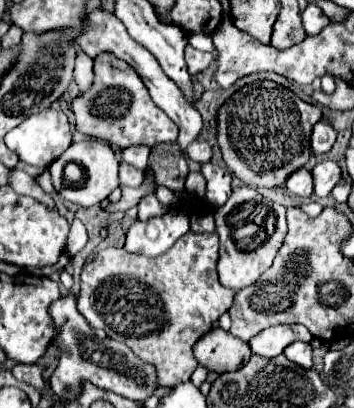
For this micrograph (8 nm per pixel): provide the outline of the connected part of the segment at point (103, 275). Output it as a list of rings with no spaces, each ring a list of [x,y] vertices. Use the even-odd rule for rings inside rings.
[[[187,232],[181,236],[171,250],[157,258],[145,258],[129,254],[125,248],[103,248],[81,272],[81,292],[79,292],[79,312],[93,328],[101,328],[109,338],[125,342],[137,358],[149,362],[157,370],[157,386],[169,388],[181,380],[189,380],[197,368],[193,356],[193,344],[211,330],[213,322],[219,320],[233,304],[235,292],[221,286],[217,278],[217,234],[195,234]]]

